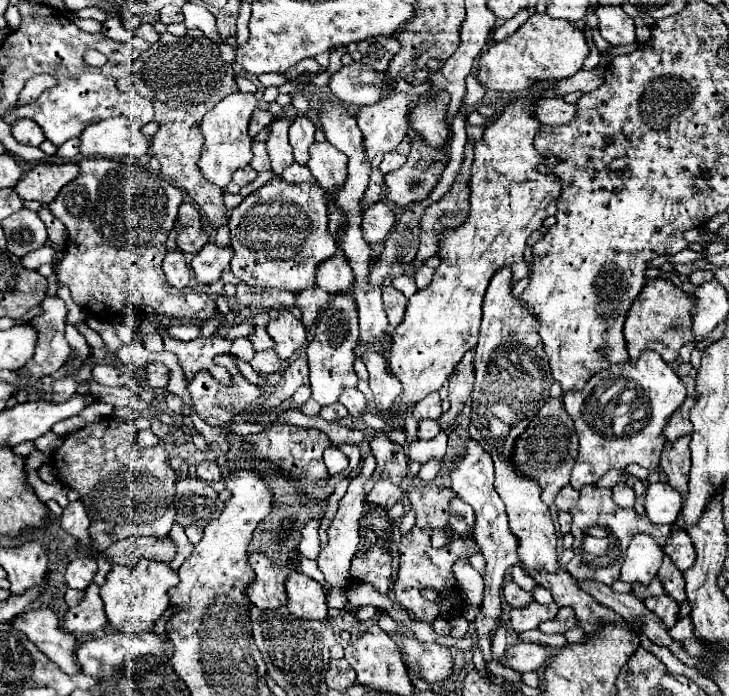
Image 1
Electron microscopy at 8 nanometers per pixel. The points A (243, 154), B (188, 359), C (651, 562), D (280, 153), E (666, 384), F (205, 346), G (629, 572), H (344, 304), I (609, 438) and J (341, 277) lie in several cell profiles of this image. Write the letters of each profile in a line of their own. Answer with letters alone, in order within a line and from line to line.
A
B F
C G
D
E I
H
J

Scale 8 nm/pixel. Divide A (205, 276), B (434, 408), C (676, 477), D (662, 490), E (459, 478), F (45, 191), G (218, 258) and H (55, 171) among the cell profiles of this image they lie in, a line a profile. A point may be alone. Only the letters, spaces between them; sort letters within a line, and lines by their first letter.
A G
B
C
D
E
F H

